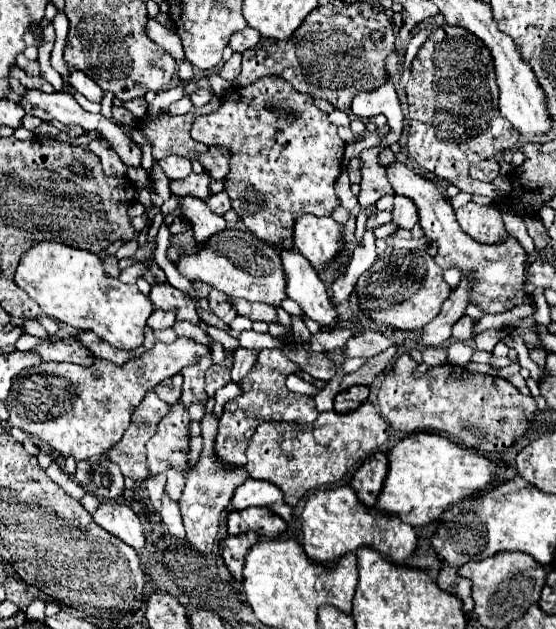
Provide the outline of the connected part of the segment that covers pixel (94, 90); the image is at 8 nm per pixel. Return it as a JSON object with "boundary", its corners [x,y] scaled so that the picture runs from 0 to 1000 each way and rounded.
{"boundary":[[[126,110],[126,129],[129,129],[133,141],[144,151],[151,151],[158,161],[169,161],[169,164],[180,164],[183,161],[183,151],[187,151],[183,141],[169,129],[162,129],[162,122],[155,122],[155,116],[144,116],[137,110]]]}

